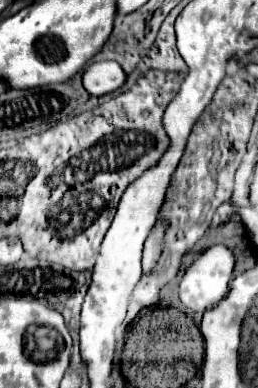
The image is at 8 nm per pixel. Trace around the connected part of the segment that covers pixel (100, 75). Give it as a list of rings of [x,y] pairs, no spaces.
[[[95,61],[83,71],[83,87],[89,95],[105,95],[119,89],[125,83],[127,75],[115,61]]]

